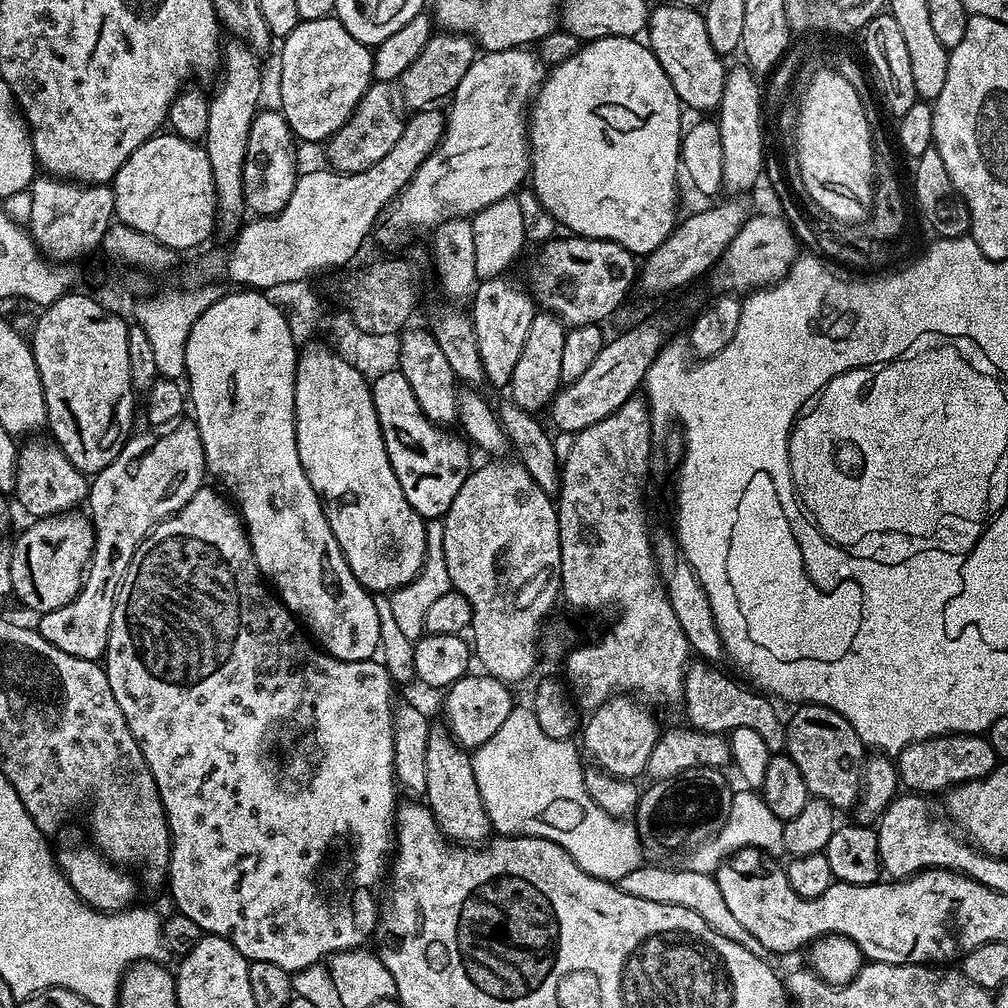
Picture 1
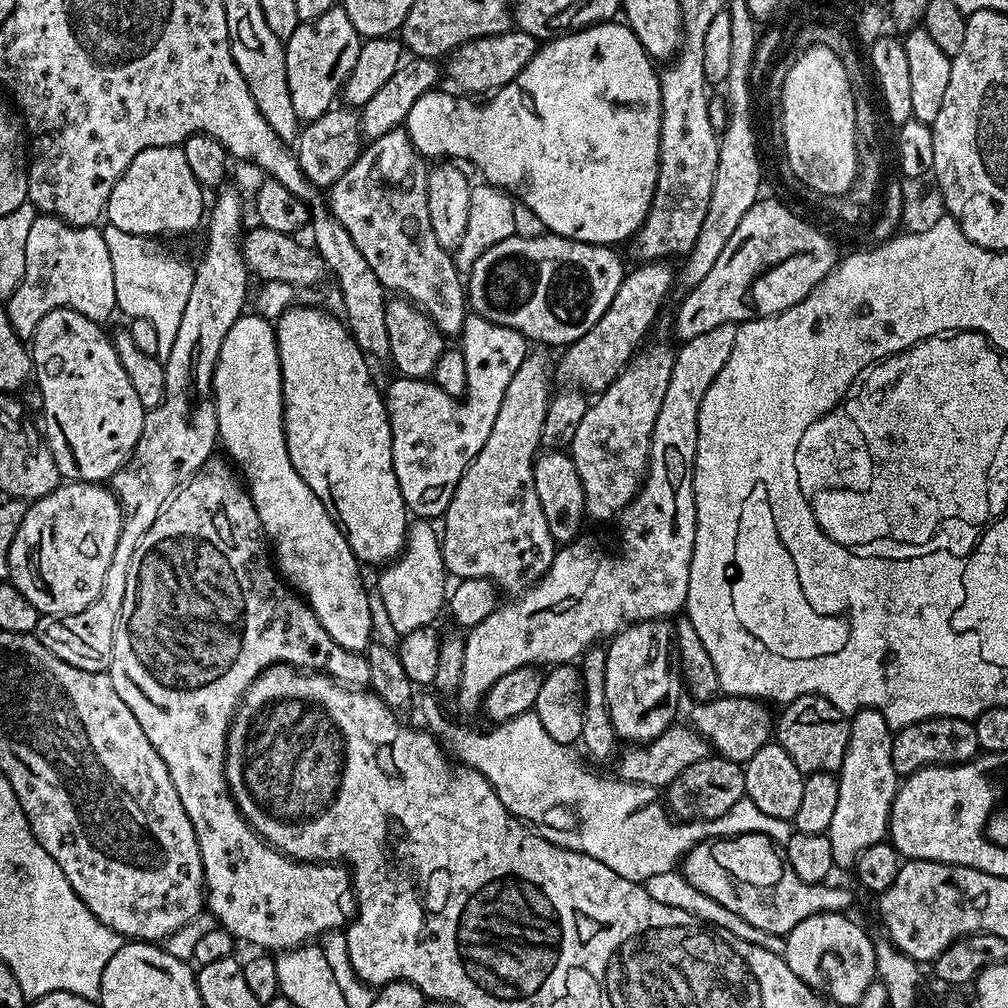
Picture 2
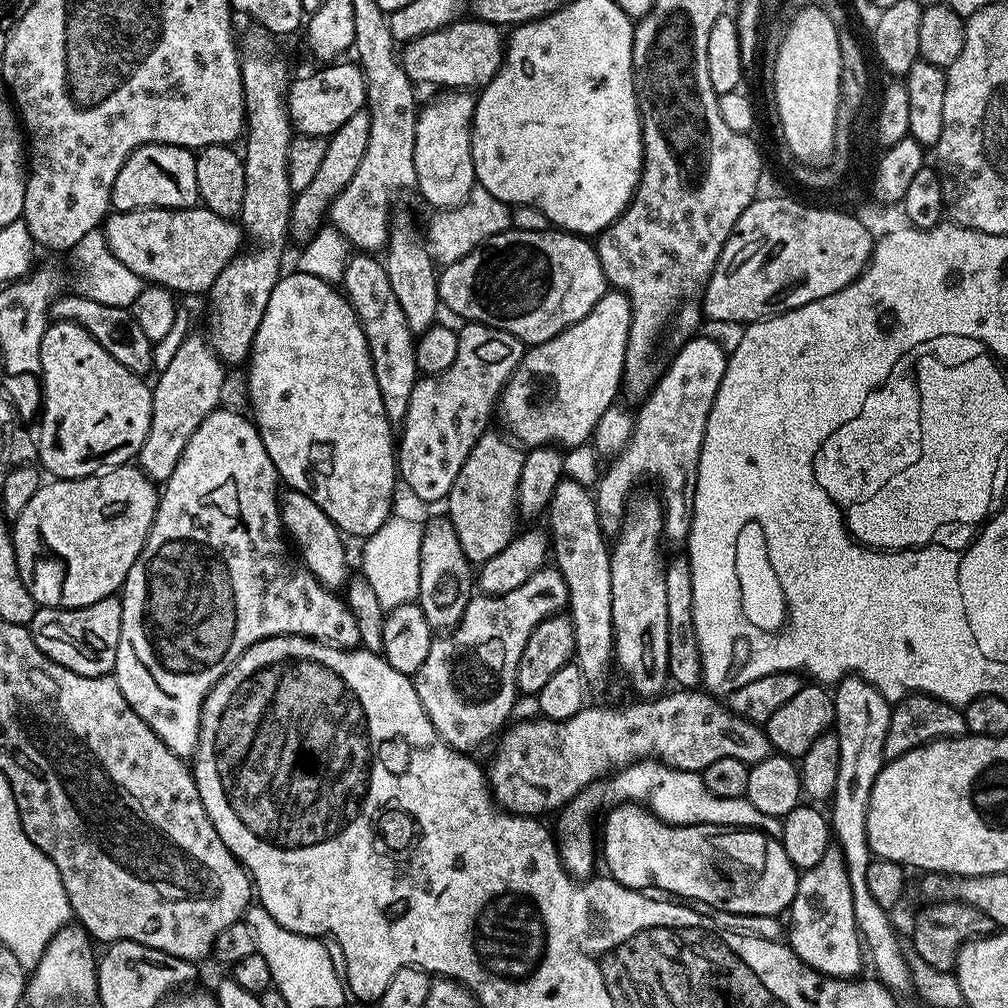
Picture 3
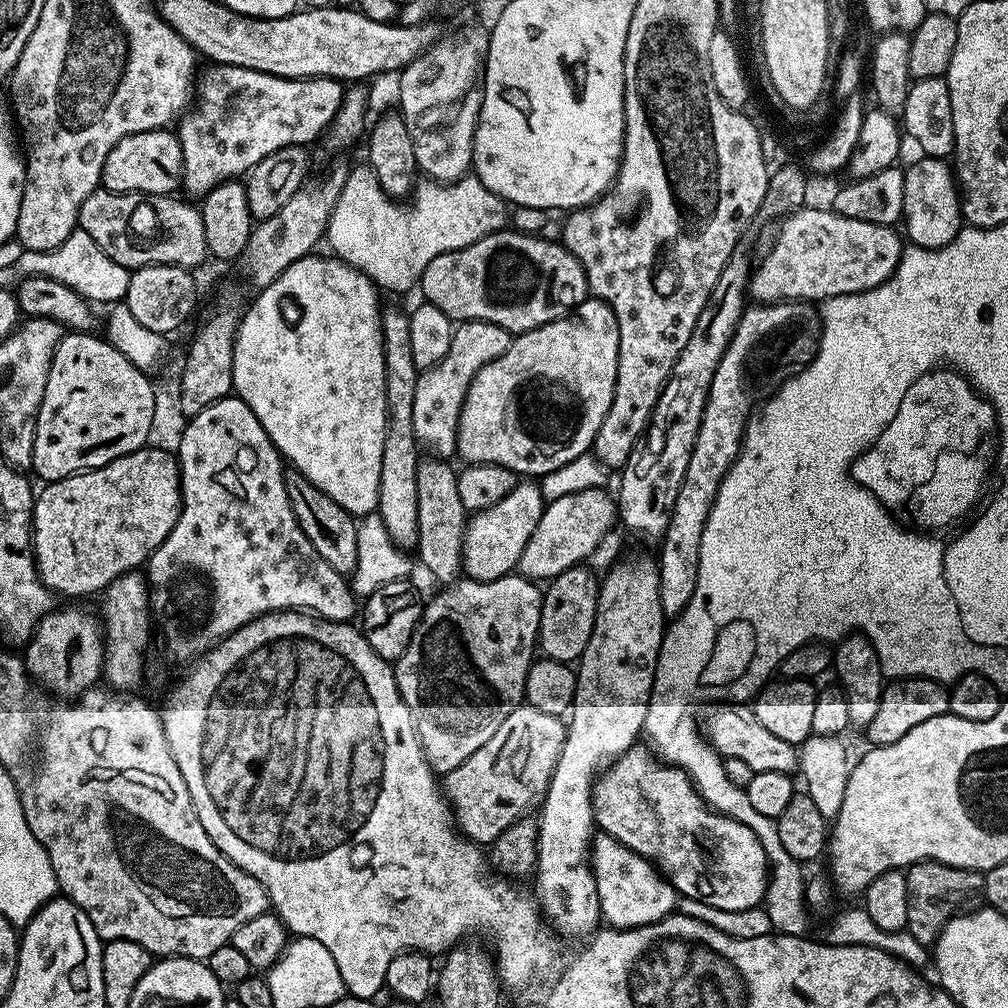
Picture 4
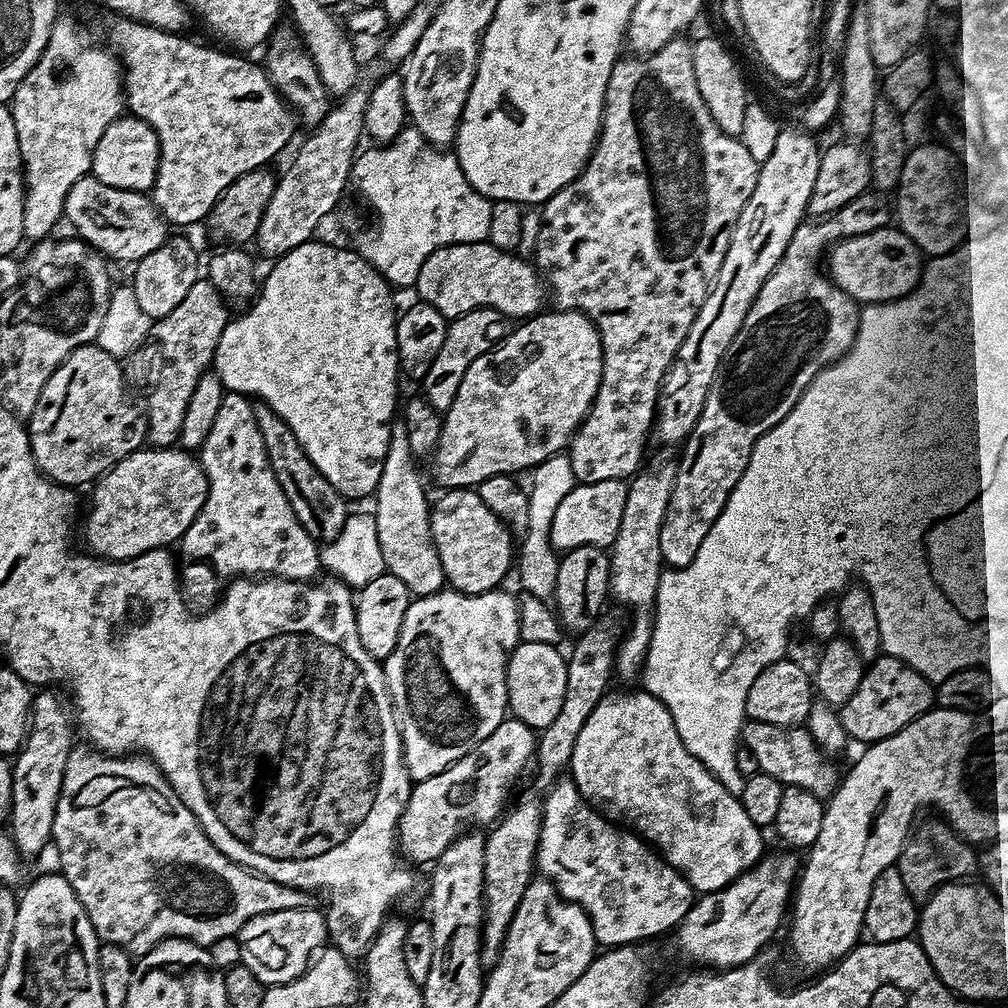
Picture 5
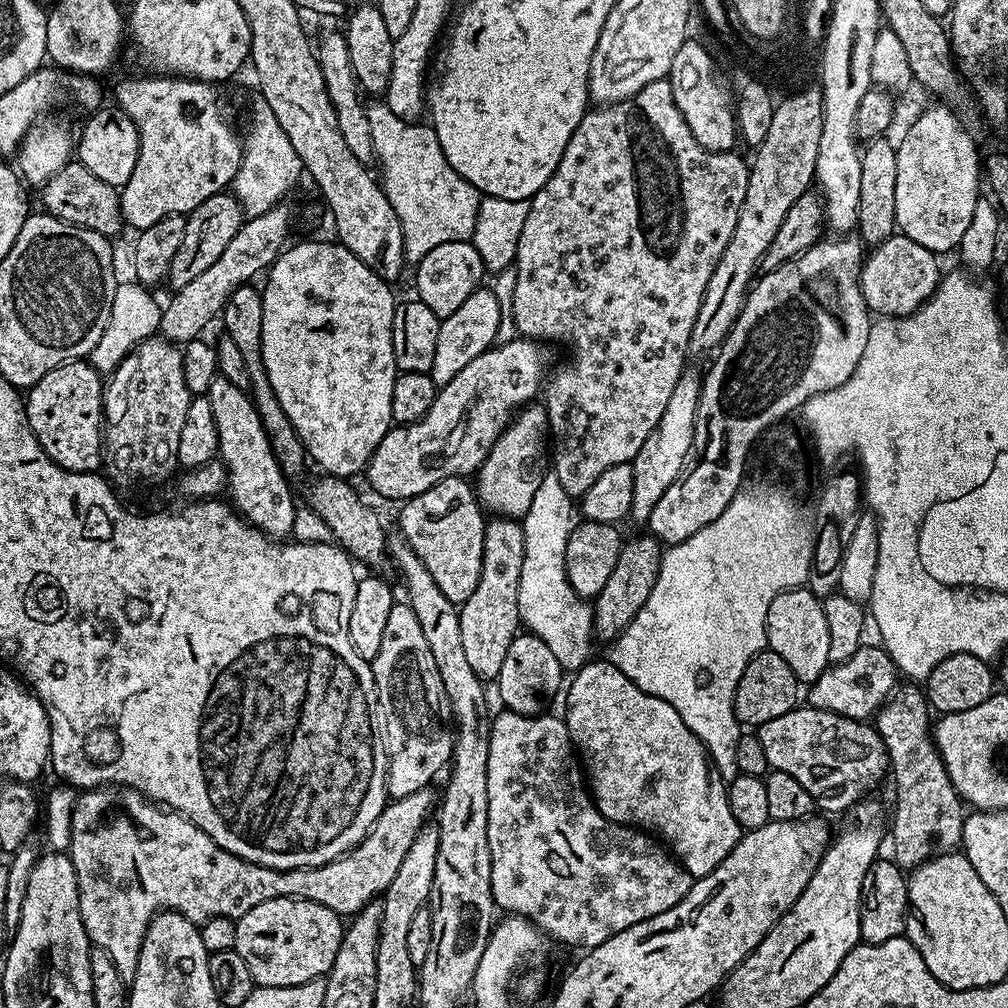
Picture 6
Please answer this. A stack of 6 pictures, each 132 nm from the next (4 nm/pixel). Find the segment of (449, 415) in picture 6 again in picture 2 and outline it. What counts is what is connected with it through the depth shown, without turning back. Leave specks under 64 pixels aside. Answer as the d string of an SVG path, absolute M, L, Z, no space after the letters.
M644 262L625 275L624 280L618 286L618 294L614 294L614 302L572 344L563 349L564 357L558 360L558 372L568 379L567 383L572 386L579 386L581 389L589 390L593 388L593 393L599 394L618 378L618 374L627 368L632 362L632 357L636 355L638 349L645 343L648 331L652 328L652 323L656 320L656 315L660 312L660 307L664 304L664 299L674 288L674 268L672 270L668 262Z

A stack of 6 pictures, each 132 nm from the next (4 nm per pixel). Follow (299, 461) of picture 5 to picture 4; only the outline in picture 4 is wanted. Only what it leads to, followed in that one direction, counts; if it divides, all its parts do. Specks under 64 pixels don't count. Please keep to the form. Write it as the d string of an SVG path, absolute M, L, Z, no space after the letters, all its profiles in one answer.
M288 470L284 473L286 494L290 498L290 506L294 510L294 518L298 518L298 526L302 526L302 534L310 538L310 546L322 554L322 562L330 566L339 576L348 578L356 571L358 560L358 520L351 516L334 498L322 494L314 482L310 482L301 472Z

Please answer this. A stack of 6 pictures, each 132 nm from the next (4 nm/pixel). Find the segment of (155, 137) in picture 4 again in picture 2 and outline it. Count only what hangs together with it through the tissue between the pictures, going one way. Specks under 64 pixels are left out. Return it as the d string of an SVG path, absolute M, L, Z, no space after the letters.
M179 147L142 150L118 178L106 209L107 223L126 230L126 234L164 238L167 232L192 232L206 216L205 189L194 178L190 162Z

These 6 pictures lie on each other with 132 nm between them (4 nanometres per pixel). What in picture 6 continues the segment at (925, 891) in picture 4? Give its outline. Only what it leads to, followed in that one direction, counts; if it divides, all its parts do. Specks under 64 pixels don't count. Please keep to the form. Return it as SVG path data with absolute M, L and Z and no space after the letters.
M901 683L874 717L875 730L888 751L890 780L892 776L896 783L896 813L890 816L890 856L904 870L917 868L943 852L959 849L966 815L966 805L956 793L944 759L936 750L934 720L928 717L927 695L916 688L919 687L915 683Z

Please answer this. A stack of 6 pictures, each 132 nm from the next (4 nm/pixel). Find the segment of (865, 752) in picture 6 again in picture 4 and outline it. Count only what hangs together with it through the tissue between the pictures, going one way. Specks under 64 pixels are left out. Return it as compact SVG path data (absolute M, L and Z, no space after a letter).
M720 702L711 709L708 721L703 721L702 731L709 744L721 756L738 758L750 766L755 772L778 770L779 772L795 773L798 768L797 745L778 738L771 730L766 730L762 722L753 714L751 707L744 702Z

